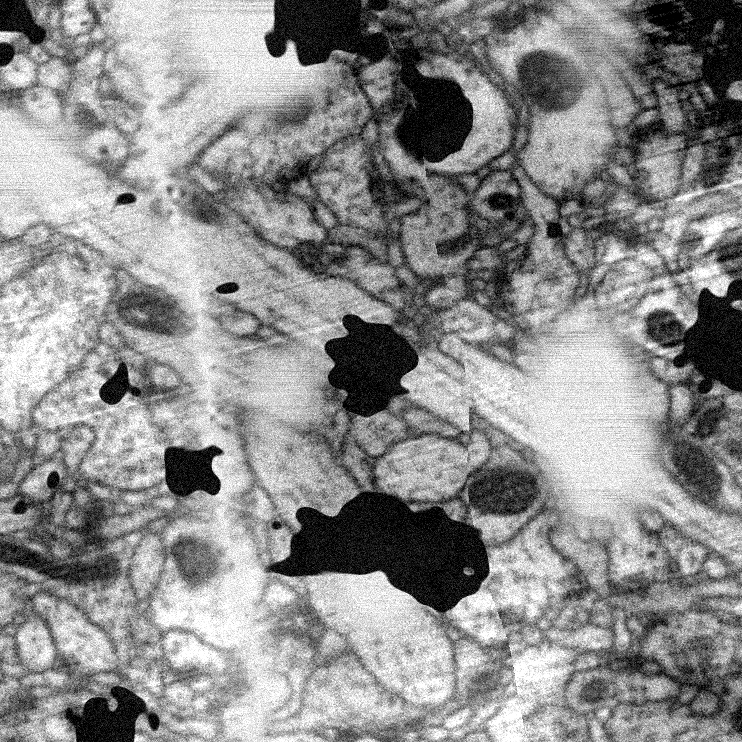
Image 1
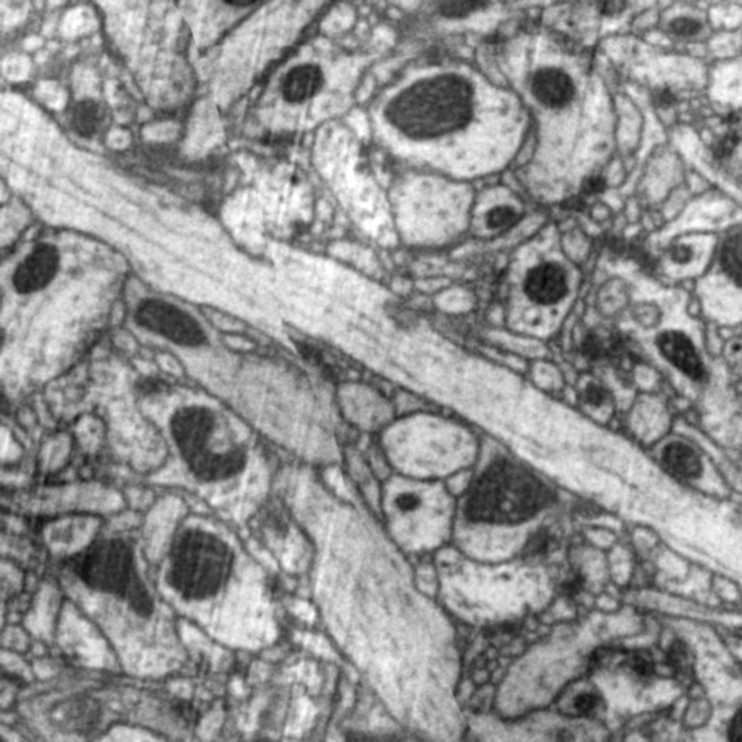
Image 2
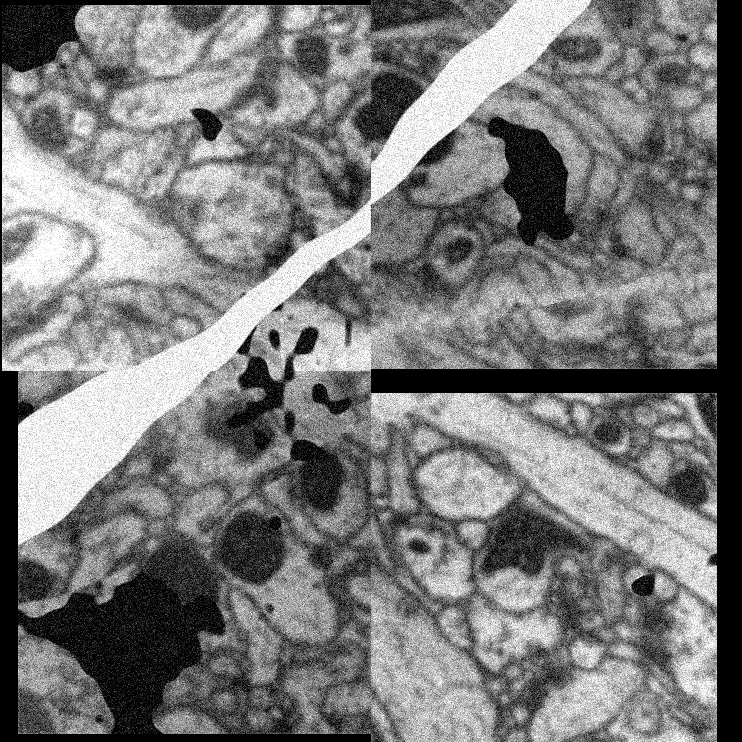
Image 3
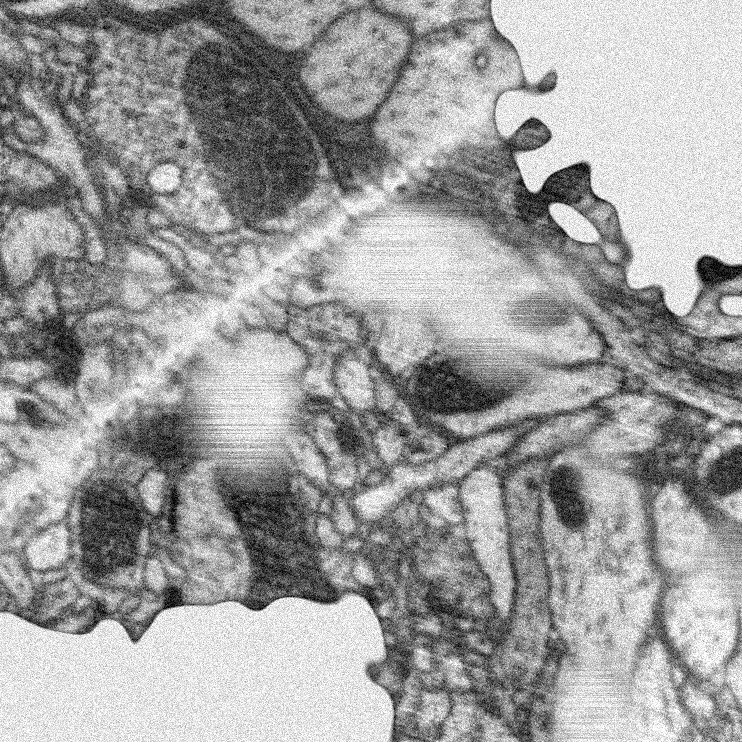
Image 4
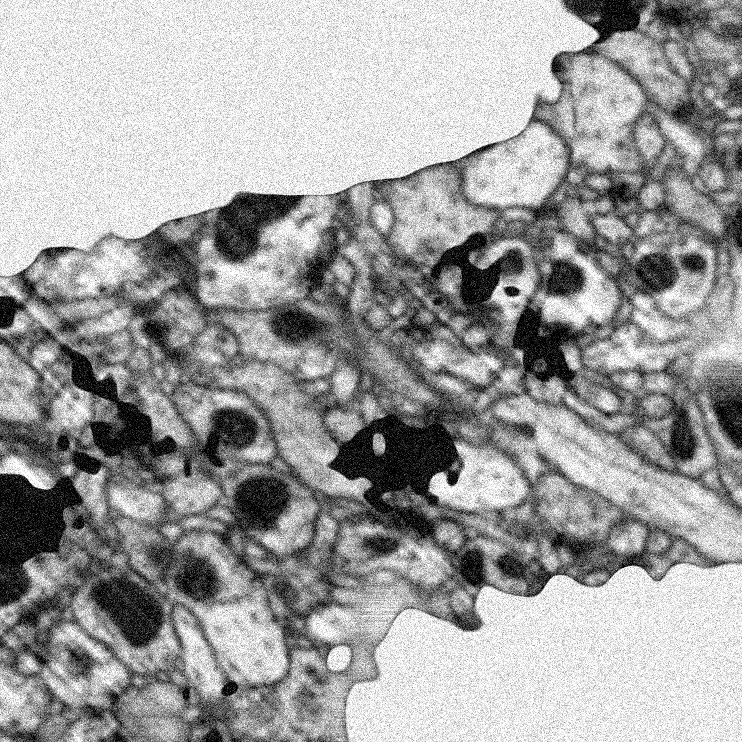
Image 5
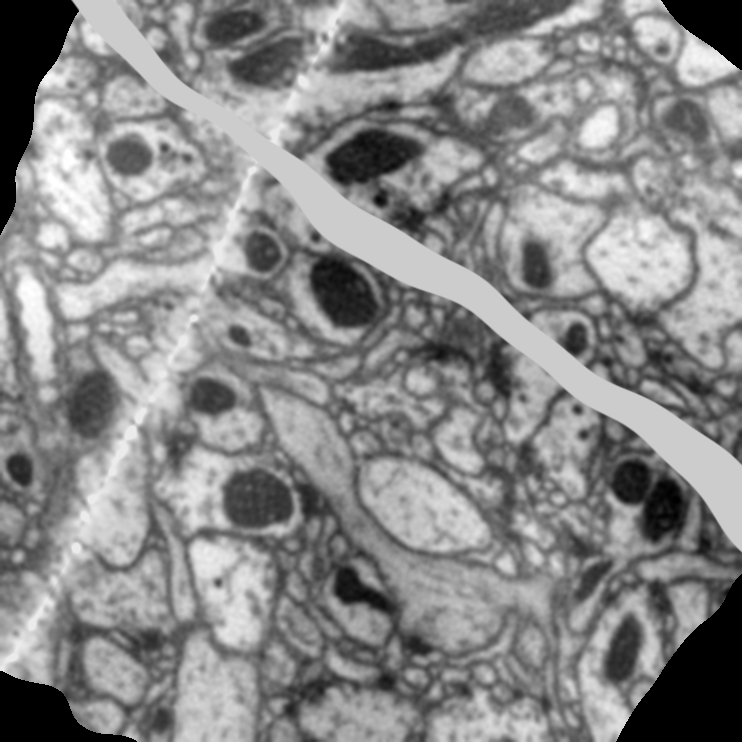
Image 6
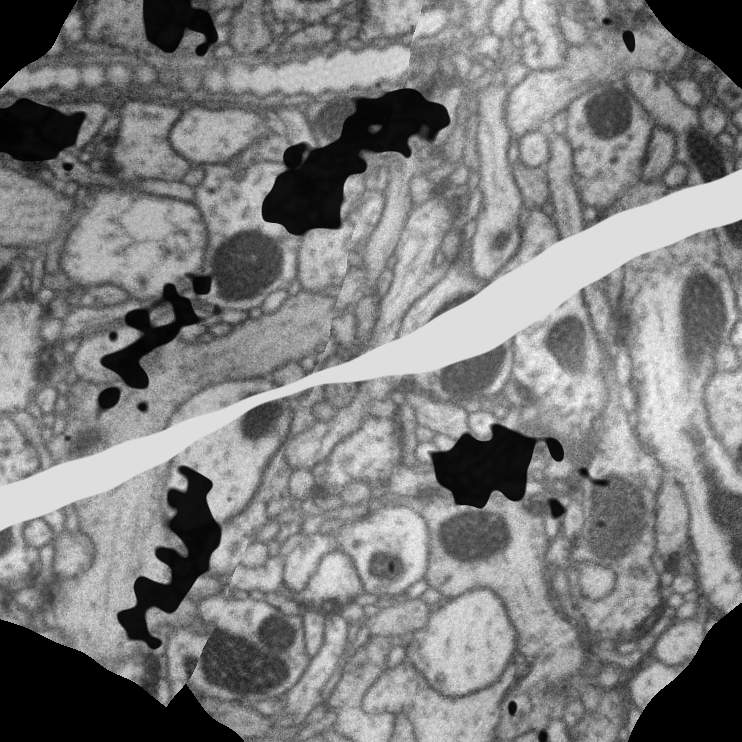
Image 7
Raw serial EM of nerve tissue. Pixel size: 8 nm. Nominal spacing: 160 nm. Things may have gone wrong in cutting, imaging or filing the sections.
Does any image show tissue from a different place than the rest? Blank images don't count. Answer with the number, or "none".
4

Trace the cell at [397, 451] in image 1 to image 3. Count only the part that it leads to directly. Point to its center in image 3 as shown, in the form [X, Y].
[462, 484]

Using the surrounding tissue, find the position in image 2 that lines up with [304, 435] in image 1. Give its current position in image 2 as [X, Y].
[309, 449]

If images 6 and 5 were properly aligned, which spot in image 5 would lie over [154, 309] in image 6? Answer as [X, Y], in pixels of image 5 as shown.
[156, 436]

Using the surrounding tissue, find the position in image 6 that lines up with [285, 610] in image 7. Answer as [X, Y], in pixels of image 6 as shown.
[604, 471]

